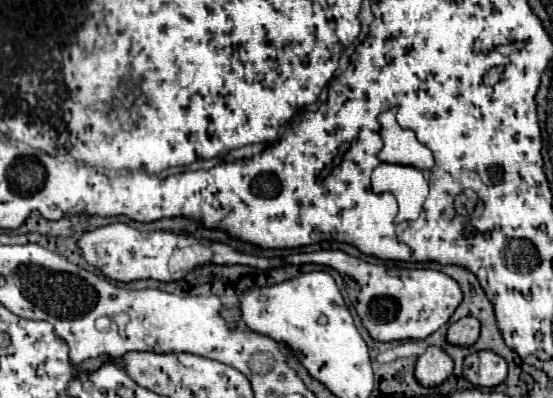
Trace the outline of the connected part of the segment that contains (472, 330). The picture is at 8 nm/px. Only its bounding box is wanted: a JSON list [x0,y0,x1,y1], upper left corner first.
[448,316,480,346]

